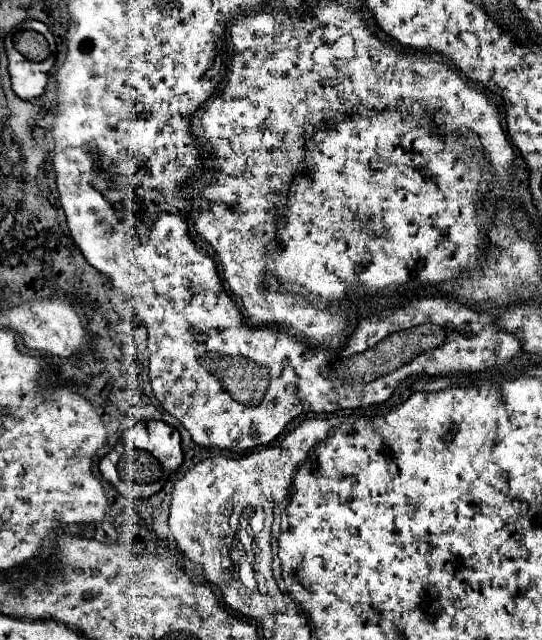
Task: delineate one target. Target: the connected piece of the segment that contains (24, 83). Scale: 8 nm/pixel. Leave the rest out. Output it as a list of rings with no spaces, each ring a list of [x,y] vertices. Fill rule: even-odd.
[[[7,42],[7,58],[9,58],[9,76],[13,92],[23,100],[33,100],[41,96],[47,86],[47,70],[51,70],[53,58],[43,62],[27,60],[13,48],[11,42]]]

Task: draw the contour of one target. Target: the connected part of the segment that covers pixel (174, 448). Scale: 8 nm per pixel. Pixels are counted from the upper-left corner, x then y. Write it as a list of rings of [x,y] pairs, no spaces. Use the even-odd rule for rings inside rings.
[[[137,422],[133,428],[127,430],[123,438],[129,438],[135,448],[151,452],[159,462],[163,476],[171,476],[183,462],[181,436],[173,426],[165,422]]]

